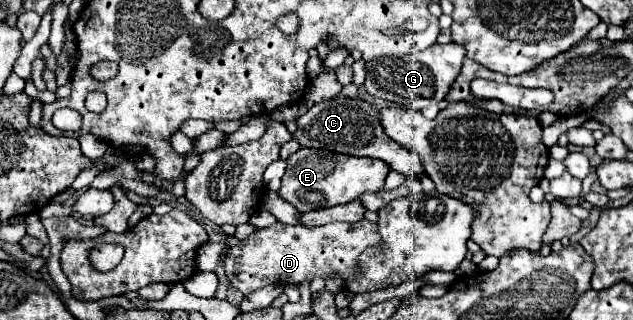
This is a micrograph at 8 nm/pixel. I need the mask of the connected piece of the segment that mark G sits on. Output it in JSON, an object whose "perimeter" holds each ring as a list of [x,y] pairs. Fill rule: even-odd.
{"perimeter":[[[447,43],[407,55],[407,57],[381,57],[367,63],[367,79],[365,89],[369,95],[391,101],[395,105],[403,105],[409,109],[423,109],[427,107],[427,101],[441,101],[455,77],[461,71],[463,59],[465,59],[465,47],[459,43]]]}

